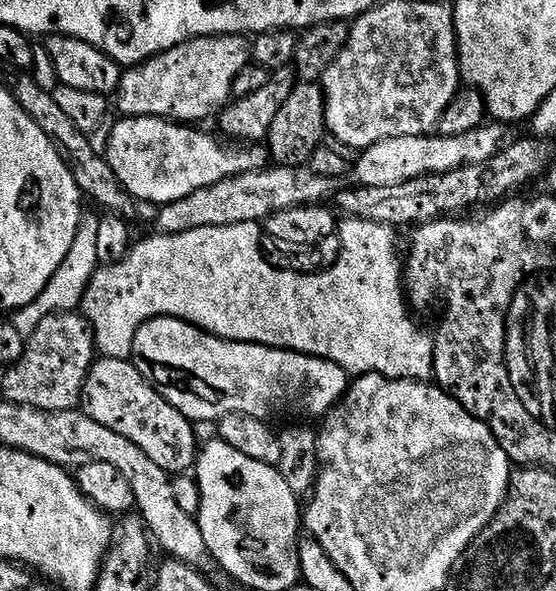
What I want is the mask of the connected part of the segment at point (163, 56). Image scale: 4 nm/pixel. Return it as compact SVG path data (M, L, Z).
M199 36L185 44L151 56L143 64L129 67L120 77L118 97L124 116L153 116L177 122L200 122L217 115L232 100L234 78L252 58L252 45L242 36Z

